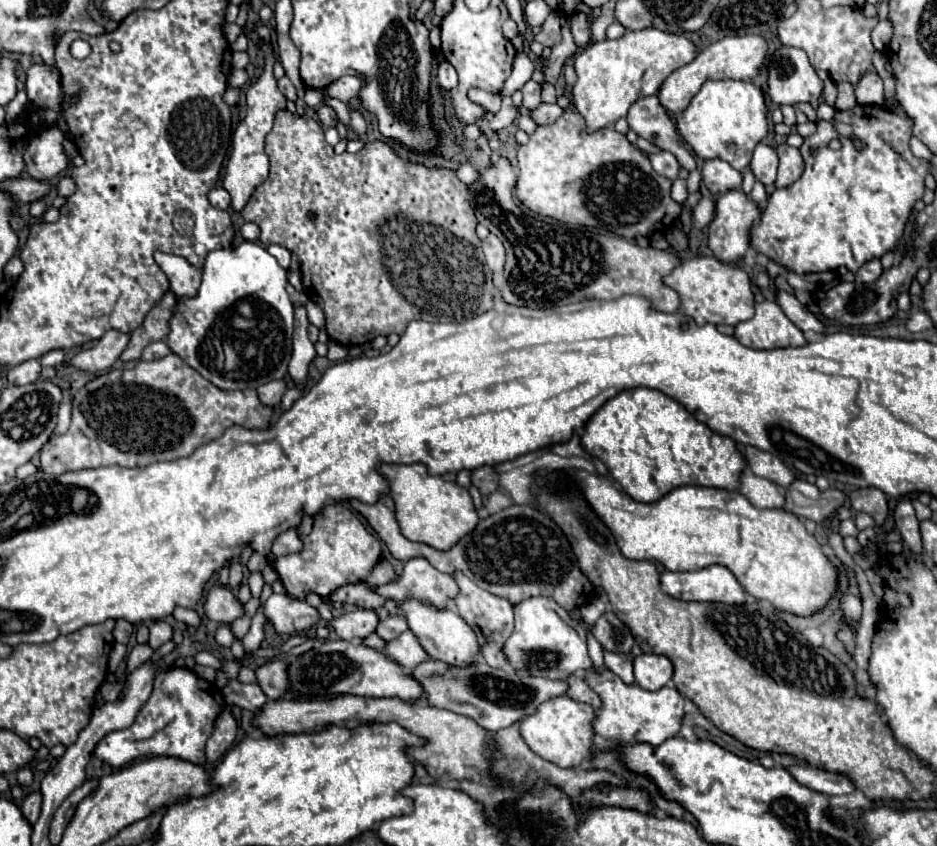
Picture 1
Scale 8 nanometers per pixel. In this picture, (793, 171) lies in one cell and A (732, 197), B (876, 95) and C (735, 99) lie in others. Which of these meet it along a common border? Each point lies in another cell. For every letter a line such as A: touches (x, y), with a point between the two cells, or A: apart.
A: apart
B: apart
C: apart

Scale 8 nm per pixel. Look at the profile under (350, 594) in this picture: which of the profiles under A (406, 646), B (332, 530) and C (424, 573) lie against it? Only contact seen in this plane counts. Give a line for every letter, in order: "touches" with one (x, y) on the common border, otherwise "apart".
A: apart
B: touches (343, 586)
C: touches (379, 595)

